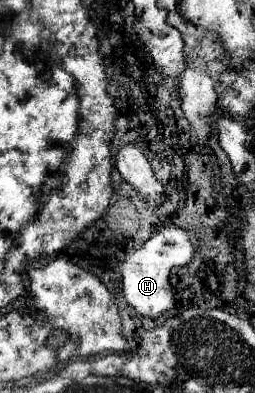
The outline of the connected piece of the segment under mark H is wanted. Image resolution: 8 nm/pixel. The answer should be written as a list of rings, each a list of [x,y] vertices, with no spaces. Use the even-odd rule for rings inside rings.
[[[166,227],[150,237],[140,249],[134,249],[122,261],[122,293],[126,301],[144,317],[158,317],[174,307],[168,273],[176,265],[188,265],[194,257],[194,247],[198,247],[198,237],[192,231],[184,231],[180,227]],[[190,233],[190,239],[188,239]],[[192,241],[192,243],[190,243]],[[194,245],[194,247],[192,247]]]

